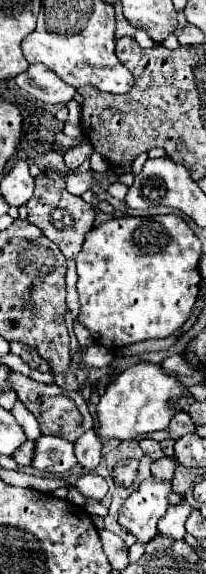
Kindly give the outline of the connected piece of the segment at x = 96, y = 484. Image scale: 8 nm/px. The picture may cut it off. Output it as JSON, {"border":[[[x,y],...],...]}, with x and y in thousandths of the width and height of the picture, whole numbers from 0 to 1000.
{"border":[[[413,824],[403,831],[383,831],[383,838],[364,841],[364,848],[432,869],[471,869],[490,873],[519,862],[519,838],[471,828],[471,824]]]}

